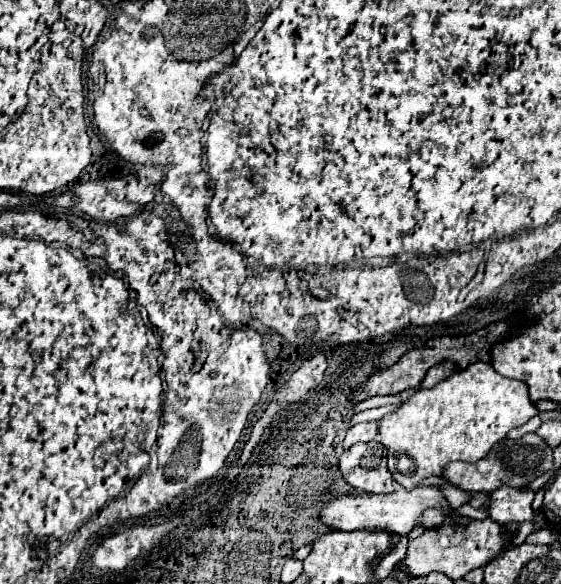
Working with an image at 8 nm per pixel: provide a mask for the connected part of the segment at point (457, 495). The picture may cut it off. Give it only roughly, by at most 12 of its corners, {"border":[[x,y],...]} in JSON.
{"border":[[442,487],[444,497],[454,509],[468,503],[464,491],[456,487]]}

